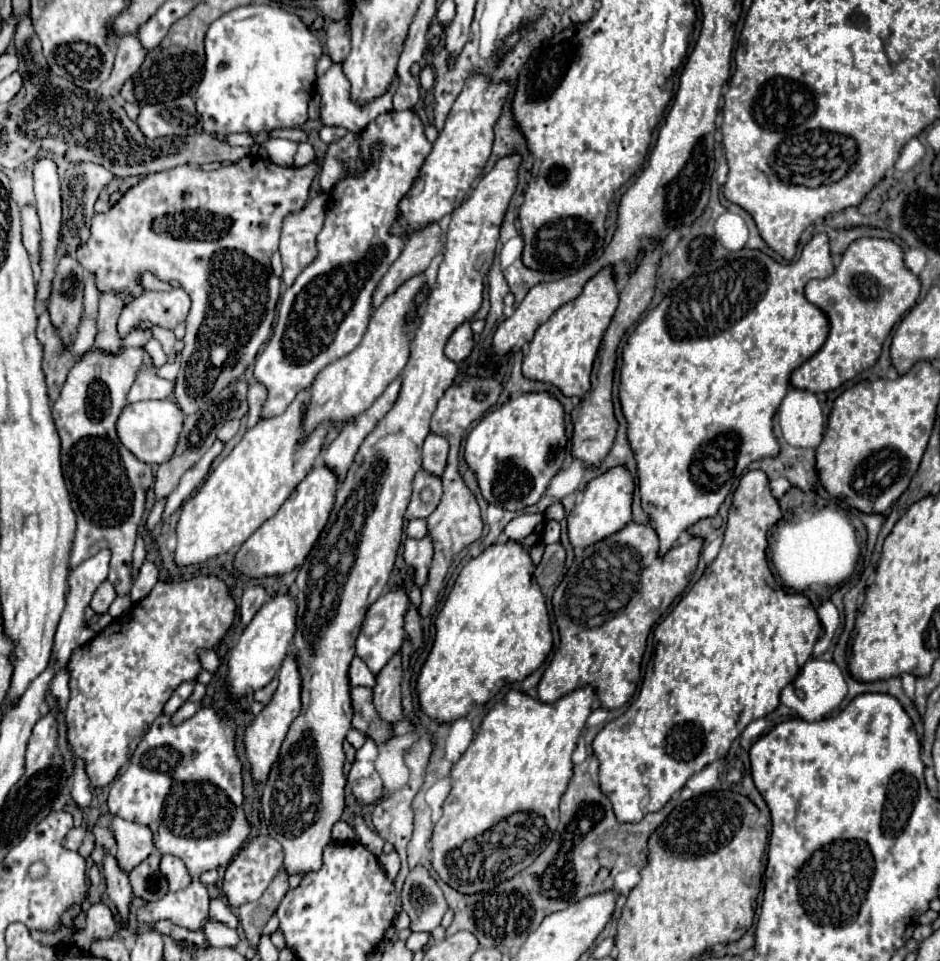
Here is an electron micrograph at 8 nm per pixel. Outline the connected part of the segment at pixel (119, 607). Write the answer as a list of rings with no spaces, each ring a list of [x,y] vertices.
[[[126,595],[126,597],[116,597],[116,601],[110,605],[110,609],[108,609],[108,613],[116,619],[116,617],[120,617],[120,615],[124,615],[128,609],[132,607],[132,601],[130,601],[130,595]]]

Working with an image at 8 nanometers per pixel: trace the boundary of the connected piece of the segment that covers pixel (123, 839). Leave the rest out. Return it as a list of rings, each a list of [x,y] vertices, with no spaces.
[[[120,817],[112,819],[112,827],[118,841],[116,859],[124,871],[132,871],[154,851],[154,835],[148,827],[142,827],[140,823],[130,823]]]

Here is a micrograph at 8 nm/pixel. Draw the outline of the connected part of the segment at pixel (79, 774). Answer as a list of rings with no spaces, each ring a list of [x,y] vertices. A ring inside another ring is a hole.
[[[74,757],[74,771],[72,771],[72,799],[78,803],[78,807],[88,807],[92,799],[90,781],[84,771],[84,759]]]

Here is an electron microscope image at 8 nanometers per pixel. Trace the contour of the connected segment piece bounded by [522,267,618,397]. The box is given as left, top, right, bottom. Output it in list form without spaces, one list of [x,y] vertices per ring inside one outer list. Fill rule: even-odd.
[[[606,267],[584,285],[582,293],[576,299],[564,303],[546,323],[538,327],[522,363],[524,377],[552,383],[564,395],[582,397],[590,389],[592,365],[616,307],[618,287],[614,279],[614,269]]]

